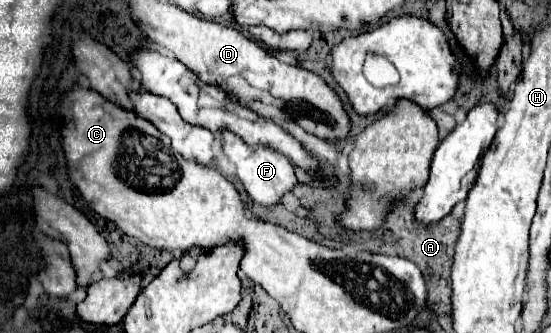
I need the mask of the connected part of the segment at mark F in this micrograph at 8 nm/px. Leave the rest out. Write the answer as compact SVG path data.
M220 131L220 135L222 135L224 155L228 157L230 163L236 165L238 179L242 181L244 189L256 203L266 205L266 207L276 205L284 197L284 193L288 193L296 185L296 175L294 175L292 163L276 149L272 149L268 145L248 145L232 131Z

